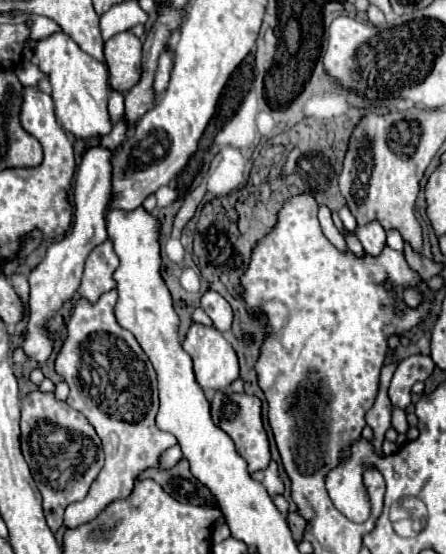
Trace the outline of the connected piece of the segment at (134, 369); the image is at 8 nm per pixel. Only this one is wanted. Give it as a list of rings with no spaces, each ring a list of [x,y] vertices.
[[[117,290],[105,292],[97,302],[79,298],[67,324],[65,344],[55,360],[55,370],[71,388],[67,404],[91,422],[105,452],[105,466],[95,478],[87,498],[67,508],[67,528],[79,528],[97,518],[111,502],[129,498],[137,476],[145,468],[157,468],[161,452],[177,444],[171,432],[155,426],[159,410],[155,370],[135,336],[117,324],[113,314],[115,302]]]

